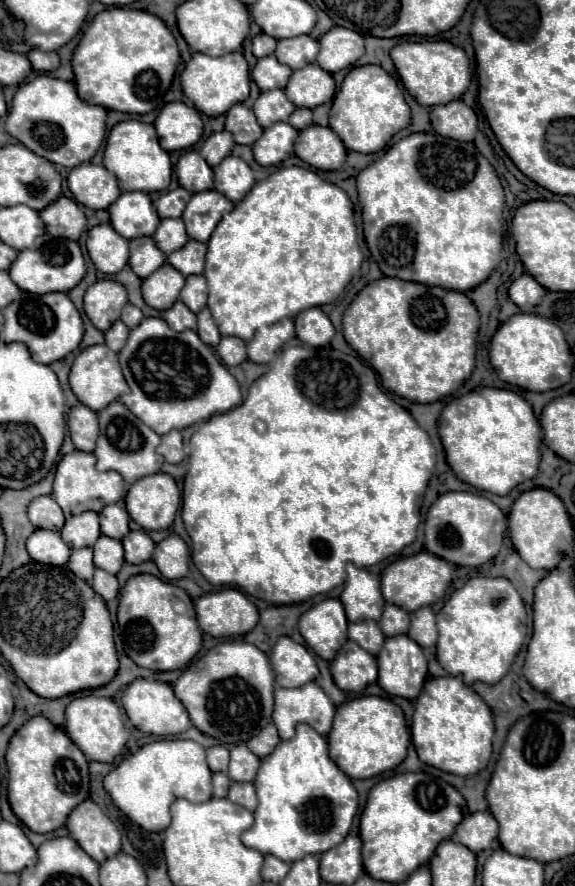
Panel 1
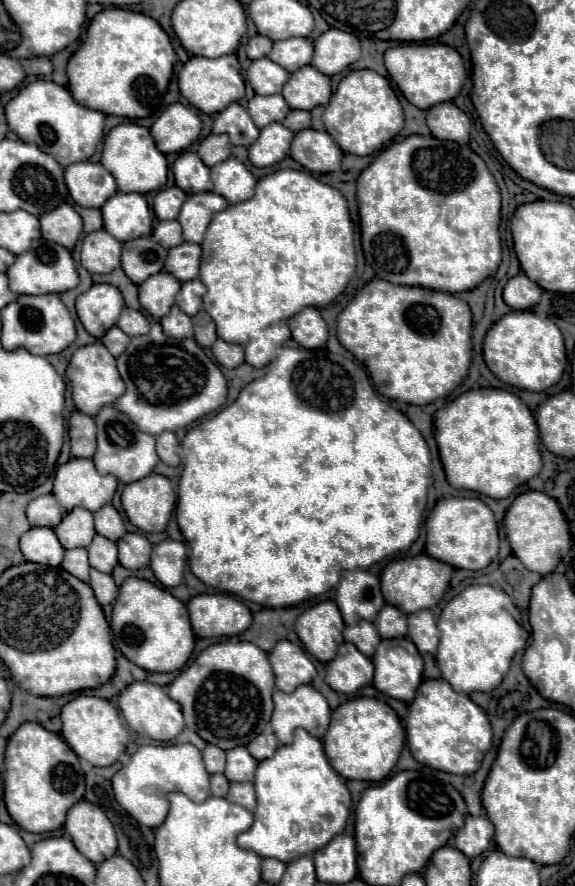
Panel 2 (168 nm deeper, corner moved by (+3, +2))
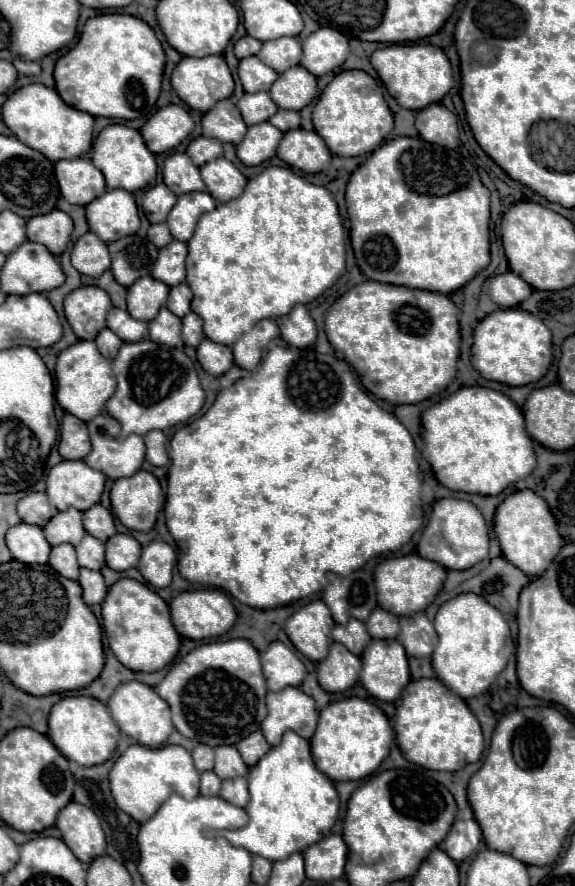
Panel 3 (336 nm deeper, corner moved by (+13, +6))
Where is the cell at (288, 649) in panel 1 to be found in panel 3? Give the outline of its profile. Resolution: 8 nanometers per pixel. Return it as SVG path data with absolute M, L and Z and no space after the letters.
M271 642L265 654L261 654L263 676L267 680L267 688L279 692L287 686L299 686L307 676L305 664L281 642Z

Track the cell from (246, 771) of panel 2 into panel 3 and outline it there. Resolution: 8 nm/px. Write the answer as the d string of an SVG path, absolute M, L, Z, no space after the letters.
M217 746L215 748L215 774L221 780L247 776L247 772L249 772L249 768L245 766L245 762L235 746Z

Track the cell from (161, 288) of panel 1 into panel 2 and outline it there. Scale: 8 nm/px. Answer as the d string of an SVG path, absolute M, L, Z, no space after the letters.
M161 270L159 274L153 274L143 284L139 284L139 302L155 320L159 320L173 306L179 286L181 282L173 274Z

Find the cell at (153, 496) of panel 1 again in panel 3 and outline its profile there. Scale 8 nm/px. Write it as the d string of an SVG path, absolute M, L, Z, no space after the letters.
M139 470L129 478L115 480L111 488L113 514L129 530L149 532L155 526L163 504L165 494L157 478L145 470Z

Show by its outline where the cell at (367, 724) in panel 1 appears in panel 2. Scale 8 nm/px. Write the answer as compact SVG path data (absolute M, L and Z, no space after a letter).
M355 698L335 708L331 714L331 724L327 728L327 734L323 736L325 754L331 766L345 780L385 778L397 764L403 744L405 744L405 730L395 710L389 704L379 702L377 698Z

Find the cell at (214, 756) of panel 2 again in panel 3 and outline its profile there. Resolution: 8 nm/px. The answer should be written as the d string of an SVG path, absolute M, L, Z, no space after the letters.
M197 744L193 750L193 760L195 760L195 768L199 772L207 772L213 770L213 748L205 746L205 744Z

